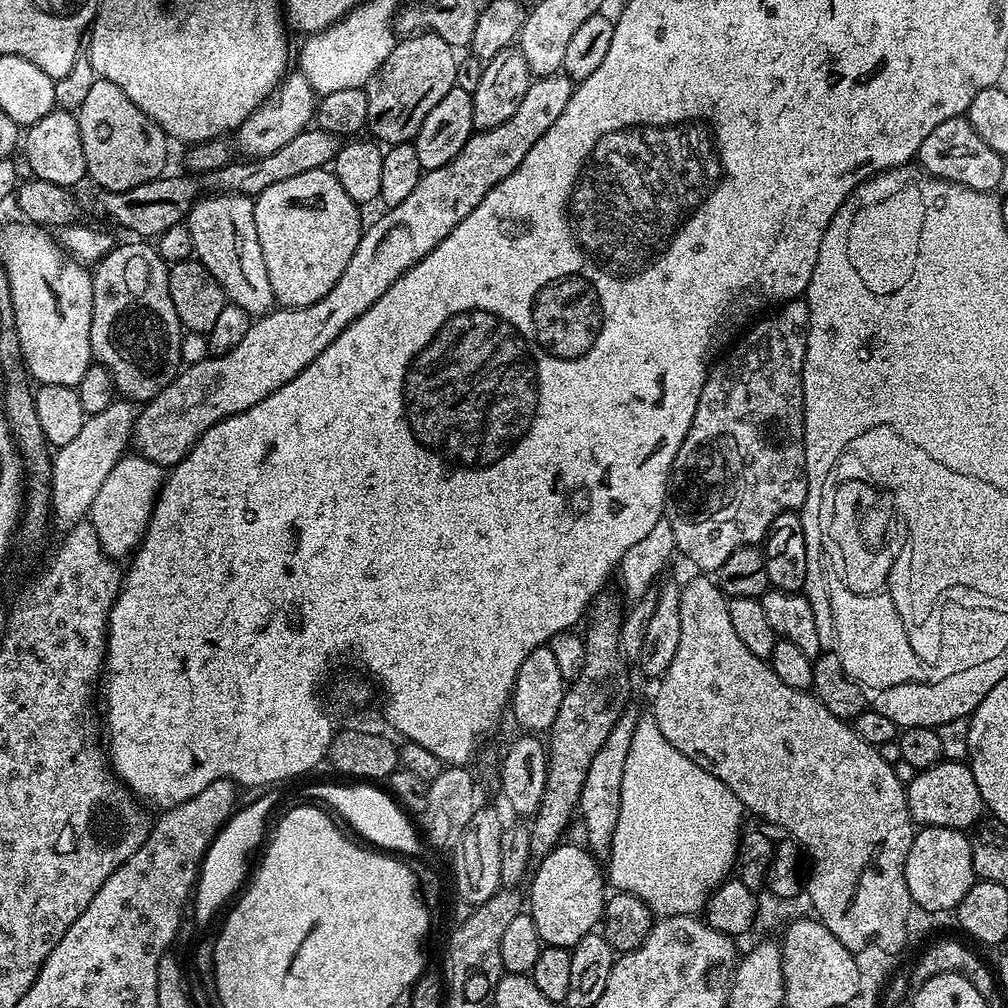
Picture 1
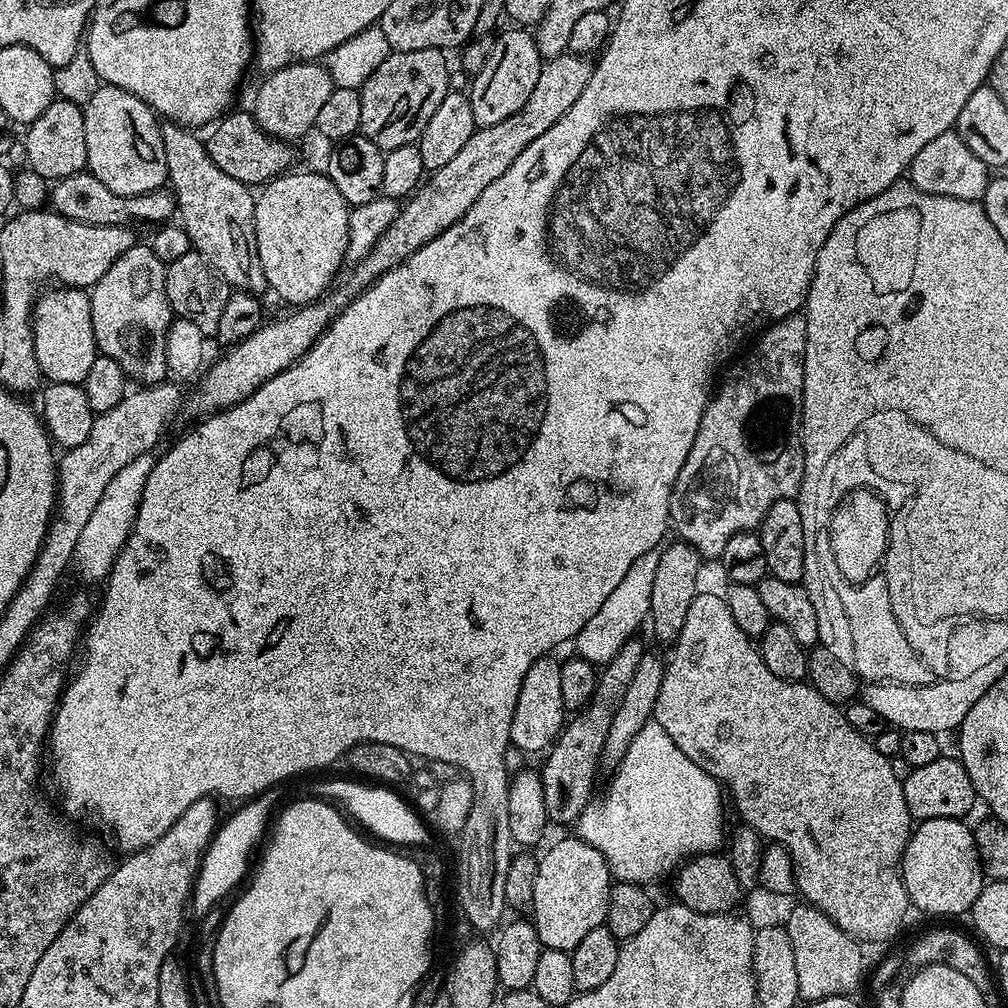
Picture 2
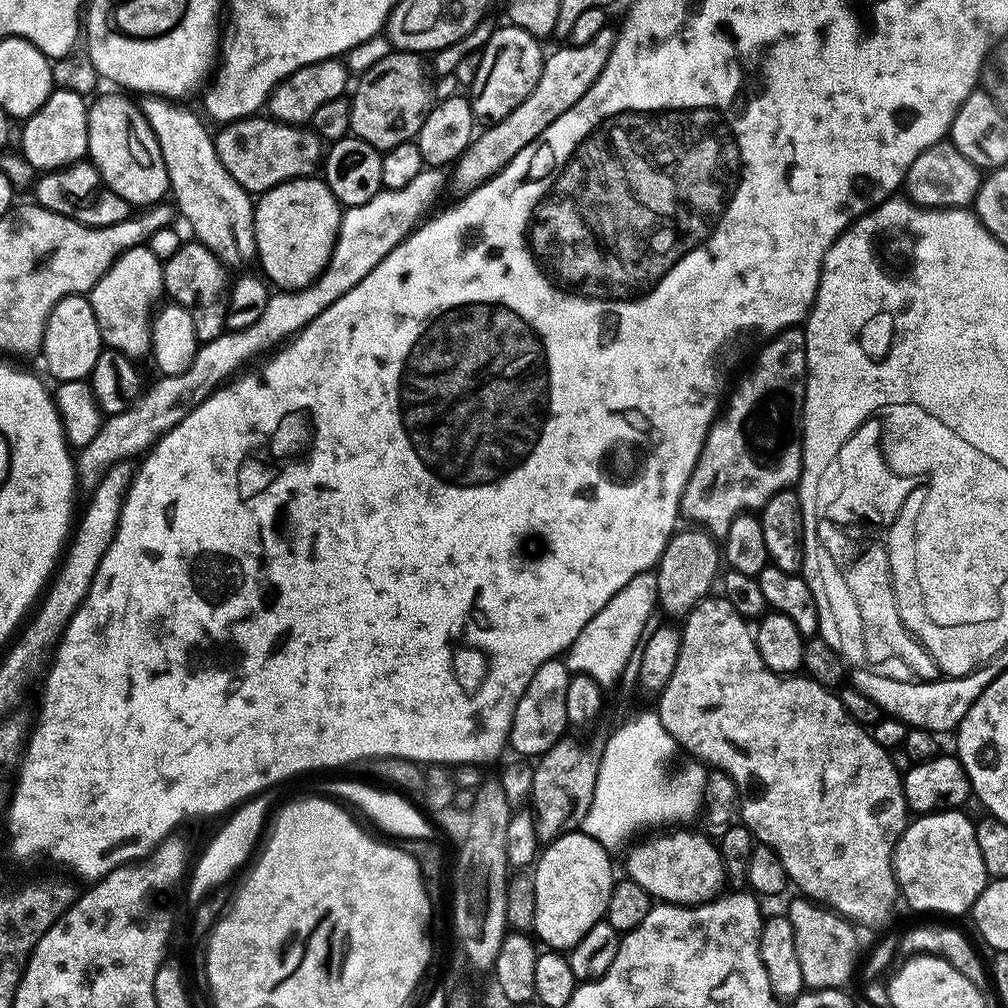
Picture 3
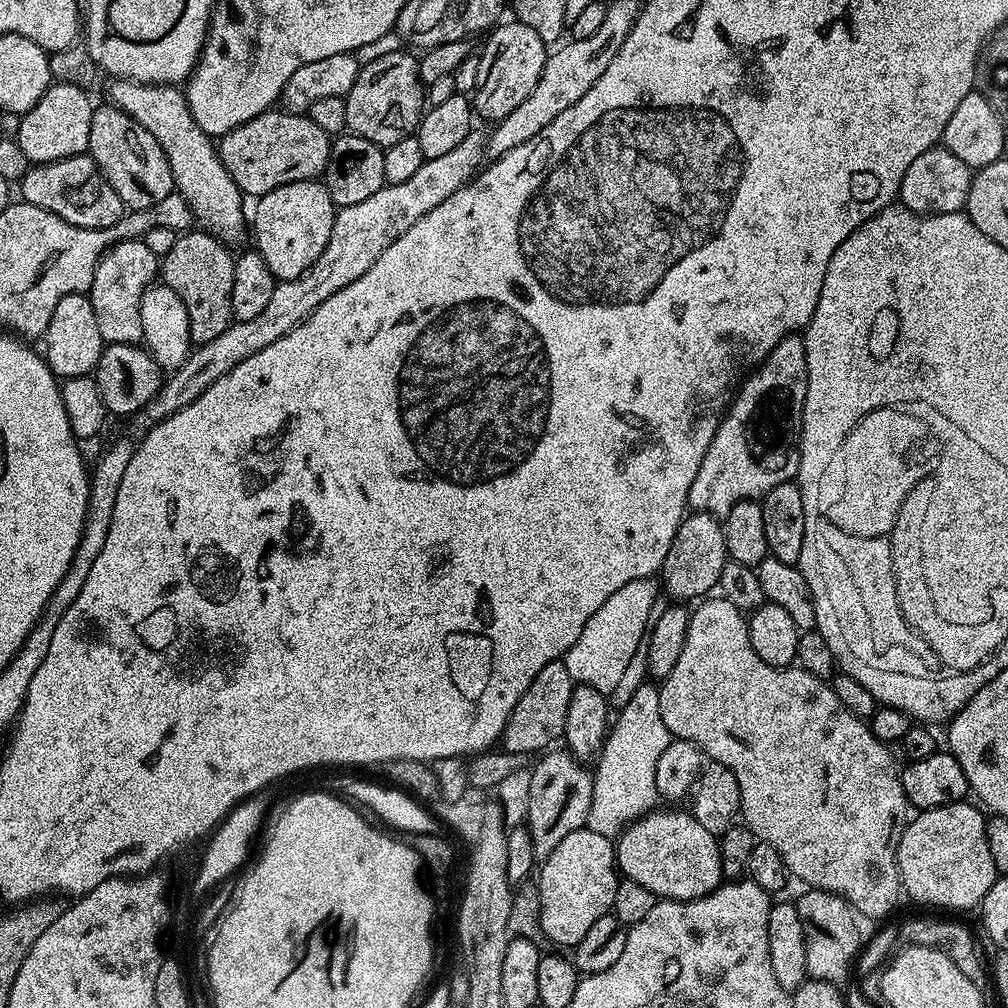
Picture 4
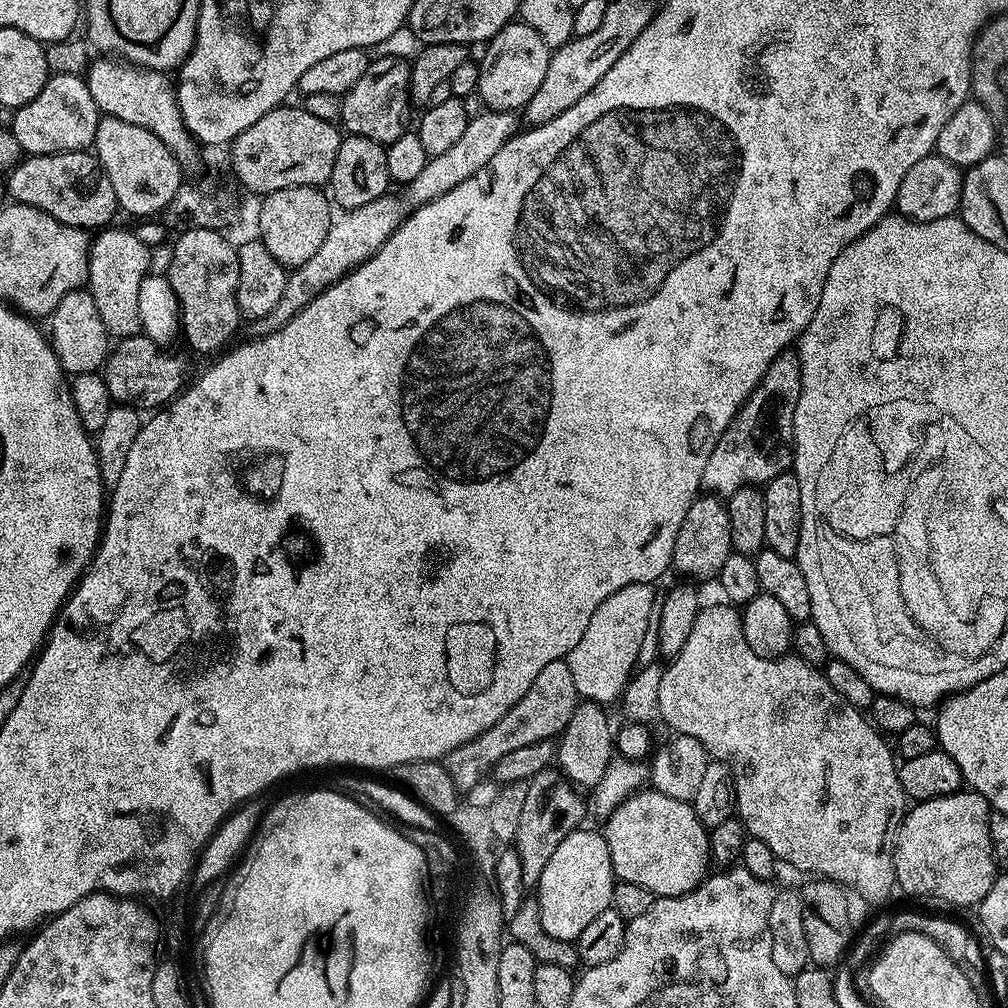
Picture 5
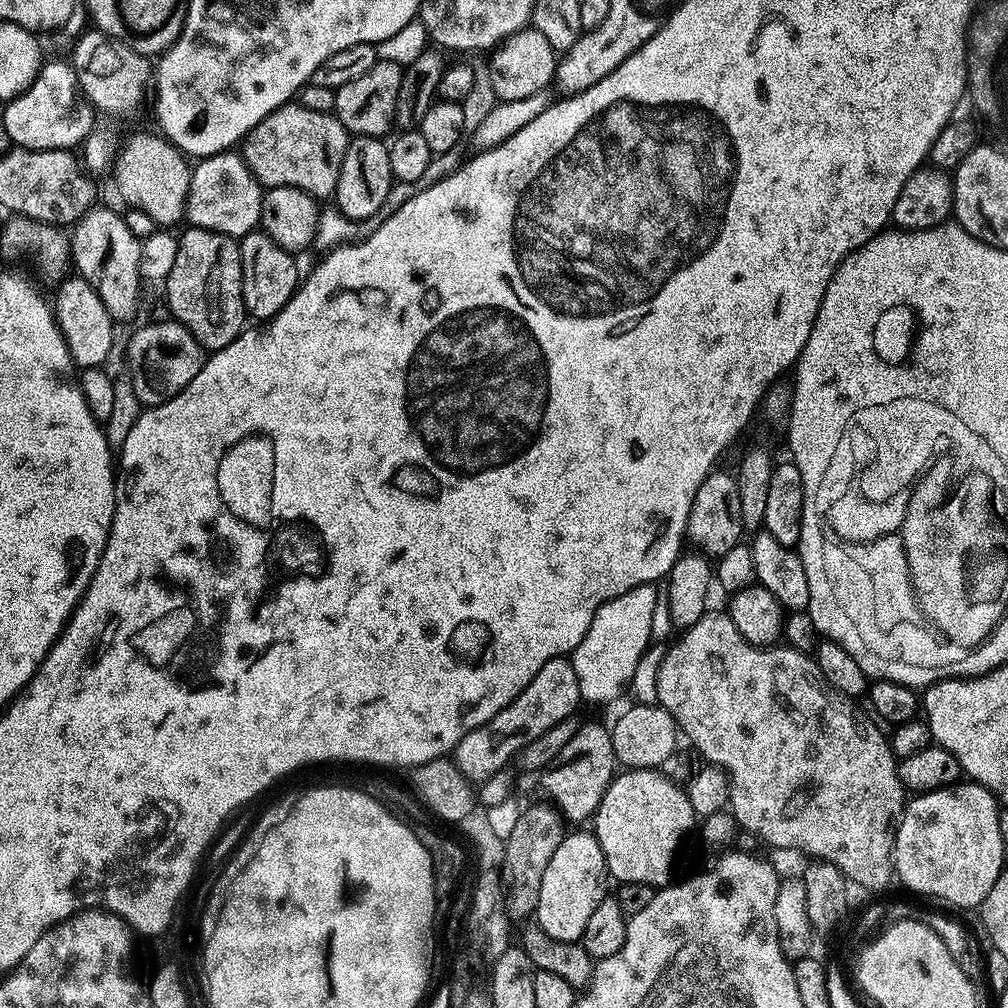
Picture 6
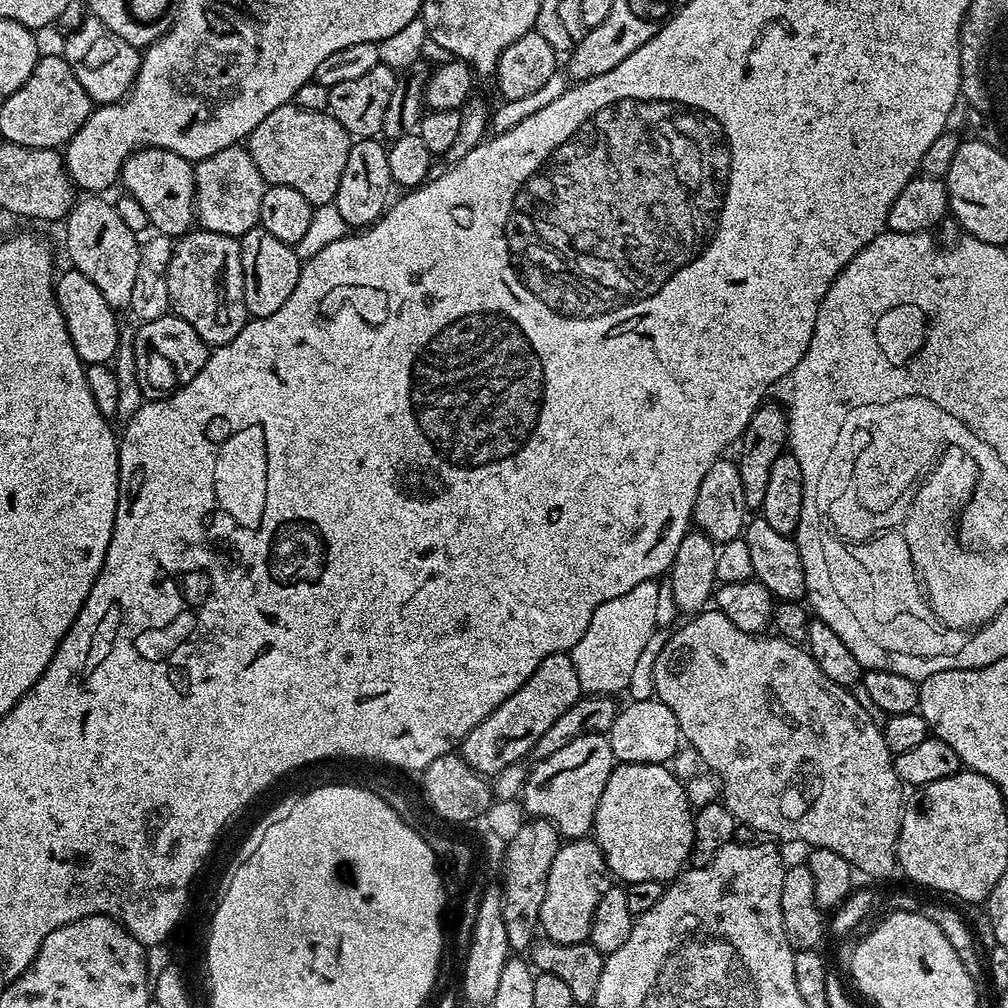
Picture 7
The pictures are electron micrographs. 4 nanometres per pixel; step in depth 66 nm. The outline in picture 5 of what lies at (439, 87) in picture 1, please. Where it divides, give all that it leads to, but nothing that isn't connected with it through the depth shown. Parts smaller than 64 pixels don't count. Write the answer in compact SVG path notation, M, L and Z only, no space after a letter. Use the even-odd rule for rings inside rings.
M399 54L369 62L366 74L362 74L358 82L354 82L350 91L343 93L339 119L343 131L353 136L365 136L385 146L394 143L406 130L404 119L408 116L408 108L410 109L409 82L409 61L403 60Z

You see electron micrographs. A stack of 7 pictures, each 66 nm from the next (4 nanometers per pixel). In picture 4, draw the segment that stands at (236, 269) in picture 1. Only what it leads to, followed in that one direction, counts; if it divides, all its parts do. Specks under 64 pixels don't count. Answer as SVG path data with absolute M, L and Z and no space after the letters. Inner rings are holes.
M119 78L111 83L108 96L112 100L109 101L150 130L154 142L162 146L162 154L166 154L166 162L172 171L175 191L188 203L195 223L221 242L238 239L244 228L246 232L245 197L230 178L226 166L222 166L217 145L200 129L198 122L194 122L187 95L179 87L169 84L139 84L136 80Z

